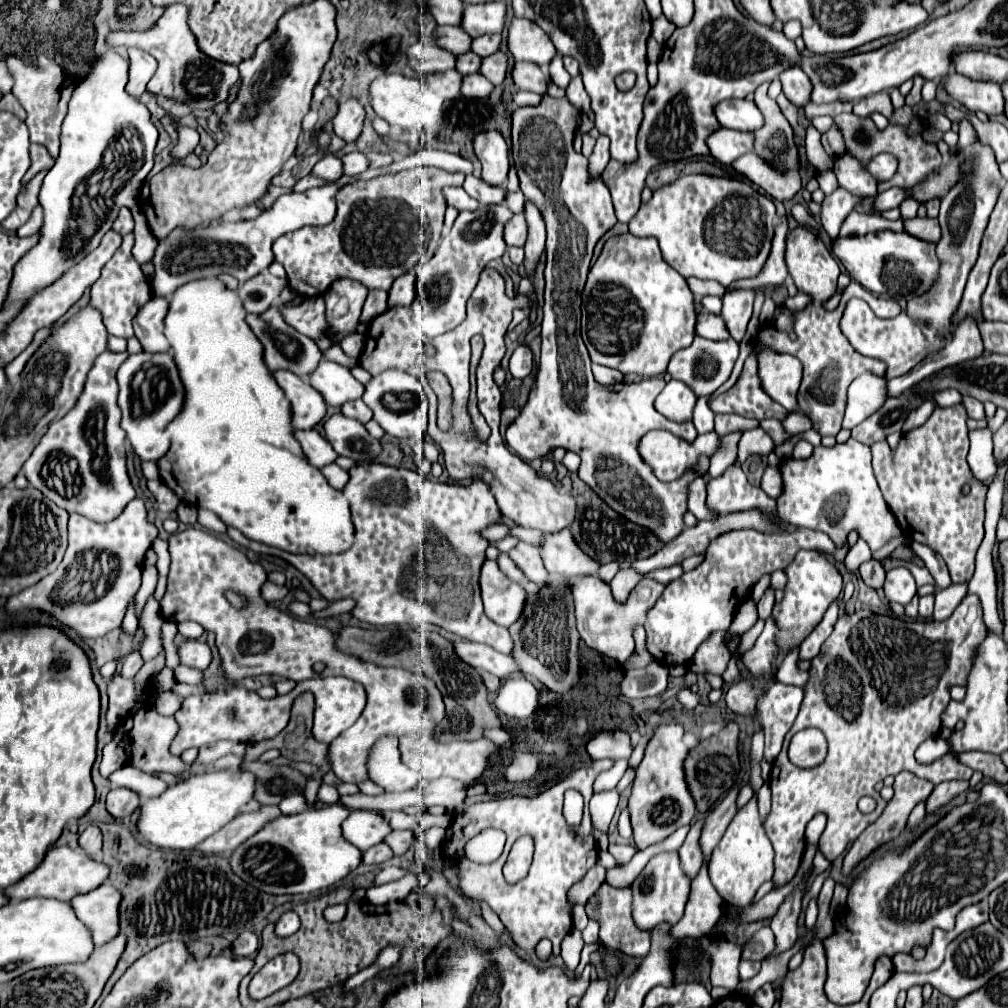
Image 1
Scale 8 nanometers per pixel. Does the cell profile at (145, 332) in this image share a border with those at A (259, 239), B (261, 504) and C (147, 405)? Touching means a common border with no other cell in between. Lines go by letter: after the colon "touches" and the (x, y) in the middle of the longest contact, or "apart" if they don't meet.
A: touches (161, 296)
B: touches (163, 327)
C: touches (155, 352)

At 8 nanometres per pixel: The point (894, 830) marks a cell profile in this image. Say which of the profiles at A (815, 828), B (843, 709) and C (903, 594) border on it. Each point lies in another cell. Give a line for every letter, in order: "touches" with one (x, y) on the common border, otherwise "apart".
A: apart
B: touches (916, 775)
C: apart

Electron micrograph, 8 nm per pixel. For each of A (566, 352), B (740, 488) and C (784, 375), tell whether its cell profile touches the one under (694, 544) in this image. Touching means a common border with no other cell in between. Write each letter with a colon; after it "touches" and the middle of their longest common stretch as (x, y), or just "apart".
A: touches (675, 537)
B: touches (748, 509)
C: apart

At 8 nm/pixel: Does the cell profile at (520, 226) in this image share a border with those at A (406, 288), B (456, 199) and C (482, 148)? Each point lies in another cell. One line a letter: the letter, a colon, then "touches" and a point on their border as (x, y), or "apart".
A: apart
B: apart
C: apart

